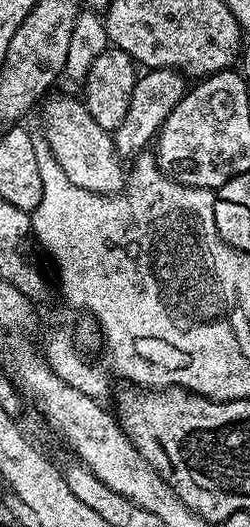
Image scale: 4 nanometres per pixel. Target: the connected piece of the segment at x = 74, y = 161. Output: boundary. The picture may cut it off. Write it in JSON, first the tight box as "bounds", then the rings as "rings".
{"bounds":[45,95,127,195],"rings":[[[57,95],[46,98],[45,139],[55,161],[67,173],[67,181],[79,185],[79,189],[93,191],[96,195],[116,195],[127,187],[127,167],[124,167],[122,156],[117,154],[113,136],[104,131],[91,117],[80,98],[72,99],[69,95]]]}

